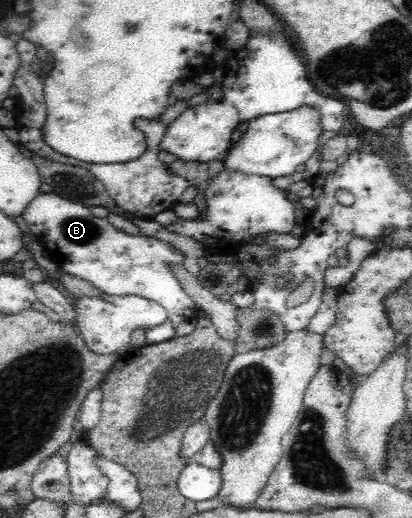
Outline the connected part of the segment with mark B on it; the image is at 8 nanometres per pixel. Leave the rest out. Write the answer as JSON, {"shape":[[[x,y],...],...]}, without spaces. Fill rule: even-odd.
{"shape":[[[44,193],[34,199],[21,215],[28,223],[30,231],[46,245],[53,255],[55,263],[62,273],[76,278],[85,279],[92,286],[110,296],[140,296],[158,303],[167,311],[167,318],[160,326],[144,327],[146,346],[160,345],[176,339],[176,328],[182,321],[197,319],[200,308],[184,291],[183,285],[176,279],[175,267],[182,266],[184,253],[169,242],[143,235],[129,234],[115,228],[106,218],[95,217],[87,207],[63,199],[54,193]]]}

